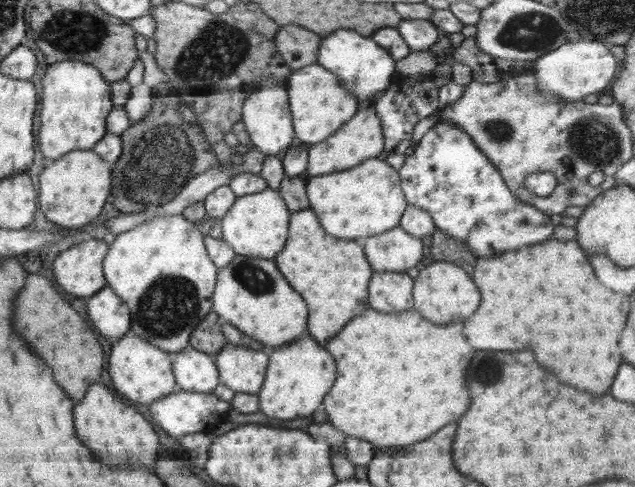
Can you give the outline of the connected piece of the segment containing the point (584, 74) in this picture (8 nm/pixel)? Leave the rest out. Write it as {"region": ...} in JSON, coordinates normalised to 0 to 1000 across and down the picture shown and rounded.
{"region":[[[909,84],[888,88],[874,105],[847,117],[839,146],[847,166],[847,185],[868,191],[896,209],[918,205],[931,191],[946,193],[969,160],[975,127],[959,109],[961,97],[943,84]]]}

